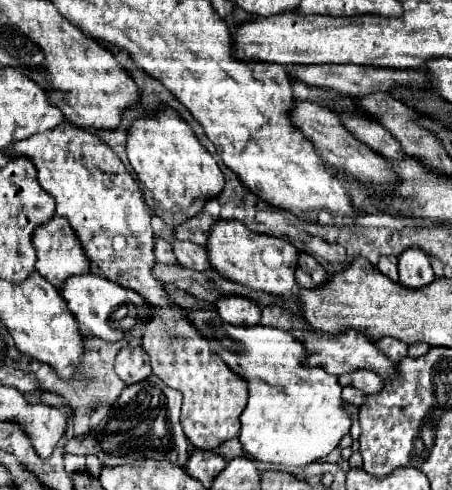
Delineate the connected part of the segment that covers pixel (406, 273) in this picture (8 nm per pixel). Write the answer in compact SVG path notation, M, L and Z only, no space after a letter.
M407 249L397 263L399 263L399 283L407 289L421 289L435 279L429 257L425 257L423 251Z

